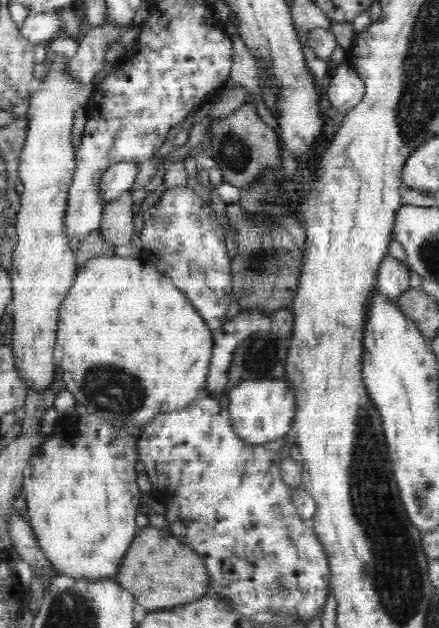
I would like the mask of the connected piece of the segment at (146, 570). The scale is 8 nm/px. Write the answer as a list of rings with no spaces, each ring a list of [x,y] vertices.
[[[156,526],[139,528],[133,545],[124,555],[121,569],[117,569],[117,577],[113,579],[121,583],[123,589],[137,595],[137,605],[147,611],[157,611],[183,605],[209,593],[208,569],[199,553],[191,546],[179,541],[167,529]]]

